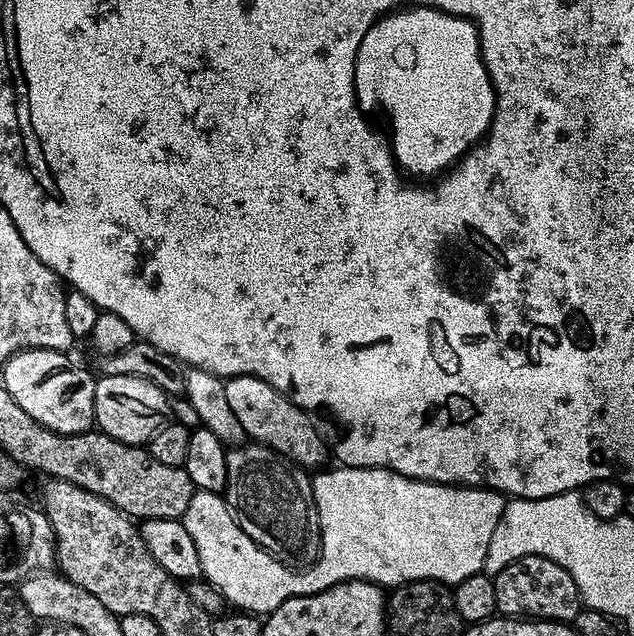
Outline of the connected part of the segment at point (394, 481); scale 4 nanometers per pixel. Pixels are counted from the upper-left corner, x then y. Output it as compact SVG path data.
M335 467L319 470L312 477L312 498L320 520L320 548L312 569L292 570L291 564L263 549L232 517L227 501L219 493L196 489L182 518L194 547L198 547L200 572L229 606L257 615L272 613L286 599L305 597L326 591L343 581L371 581L381 587L395 587L406 581L439 581L454 587L462 579L481 572L486 547L498 527L498 519L506 504L505 494L487 487L453 487L430 481L417 481L393 473L391 469L350 469Z

